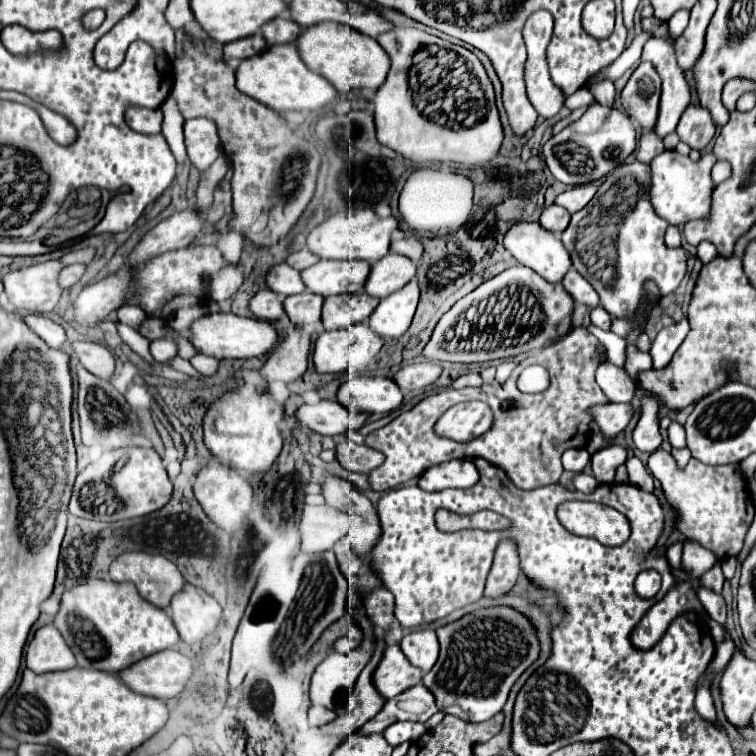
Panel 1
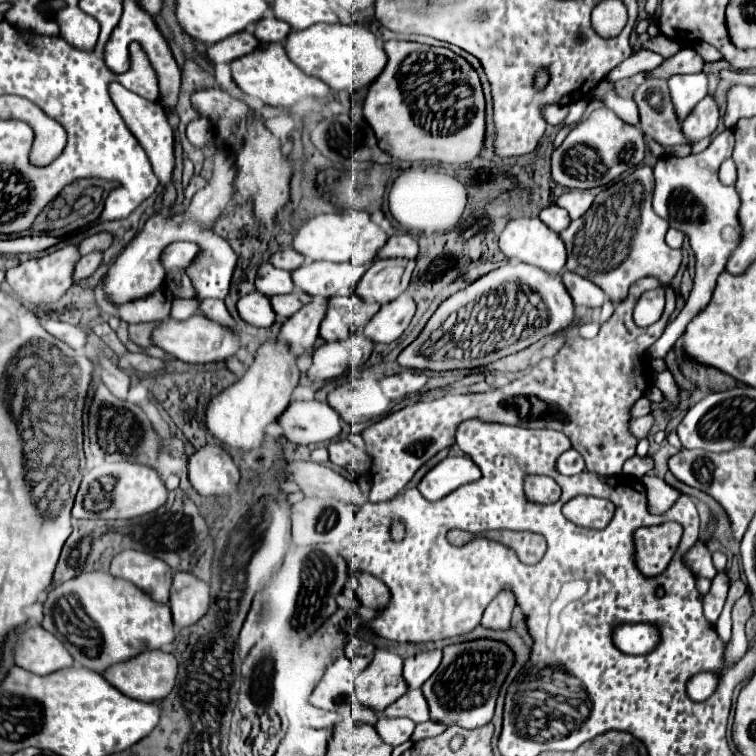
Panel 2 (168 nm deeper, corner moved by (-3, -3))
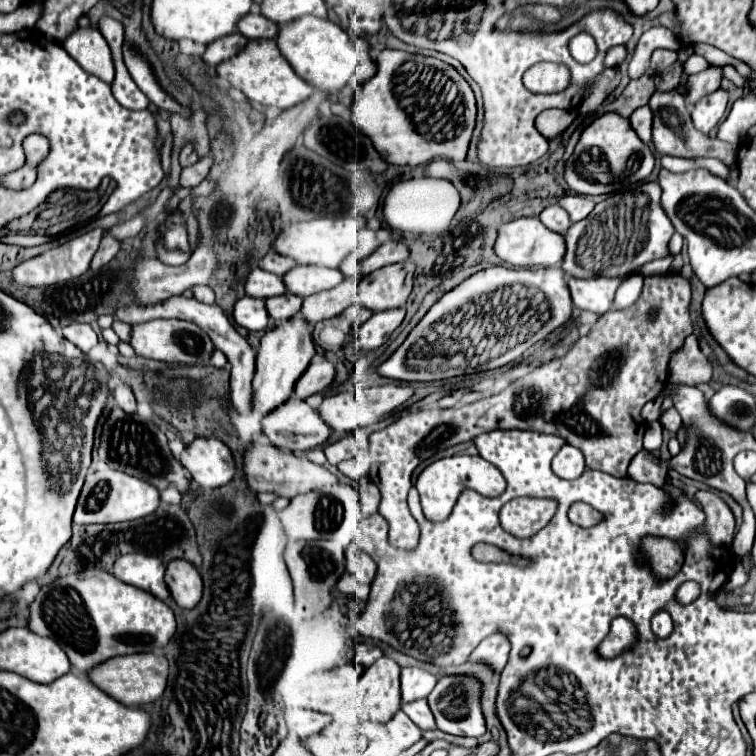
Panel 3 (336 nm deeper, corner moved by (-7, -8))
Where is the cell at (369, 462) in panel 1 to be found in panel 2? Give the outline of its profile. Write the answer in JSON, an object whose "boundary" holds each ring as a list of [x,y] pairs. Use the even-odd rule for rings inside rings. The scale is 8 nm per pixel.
{"boundary":[[[348,438],[344,440],[336,440],[328,446],[328,452],[330,452],[330,462],[336,464],[336,466],[342,466],[342,468],[352,468],[356,474],[364,474],[370,470],[370,456],[356,448]]]}

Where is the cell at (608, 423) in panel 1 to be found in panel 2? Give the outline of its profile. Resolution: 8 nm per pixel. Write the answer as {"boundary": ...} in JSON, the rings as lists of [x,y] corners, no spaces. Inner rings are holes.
{"boundary":[[[642,396],[640,400],[636,400],[630,408],[630,418],[640,418],[640,416],[646,416],[650,412],[650,400],[646,396]]]}

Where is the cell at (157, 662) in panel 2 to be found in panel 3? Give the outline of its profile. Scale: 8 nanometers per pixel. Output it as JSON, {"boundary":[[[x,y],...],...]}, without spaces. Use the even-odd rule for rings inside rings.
{"boundary":[[[138,653],[138,655],[114,657],[98,665],[98,669],[90,669],[86,677],[106,695],[114,697],[118,703],[128,707],[138,707],[138,705],[156,701],[164,693],[166,679],[168,679],[168,661],[160,653]]]}

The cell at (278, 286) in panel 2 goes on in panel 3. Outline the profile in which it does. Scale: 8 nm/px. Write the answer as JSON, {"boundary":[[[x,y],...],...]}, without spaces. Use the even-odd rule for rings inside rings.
{"boundary":[[[252,269],[250,277],[246,279],[246,295],[250,297],[258,297],[258,299],[268,299],[268,297],[276,297],[286,293],[284,281],[282,277],[262,271],[262,269]]]}

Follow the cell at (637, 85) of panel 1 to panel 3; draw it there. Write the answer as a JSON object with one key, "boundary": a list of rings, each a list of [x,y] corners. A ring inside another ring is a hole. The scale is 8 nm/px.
{"boundary":[[[672,89],[672,91],[656,91],[650,99],[650,107],[654,111],[654,131],[652,131],[652,141],[654,149],[660,155],[672,155],[672,157],[686,157],[686,159],[696,159],[696,157],[716,157],[724,165],[734,165],[736,163],[736,145],[724,143],[720,139],[710,139],[704,133],[698,133],[690,121],[690,111],[684,101],[684,97]]]}

